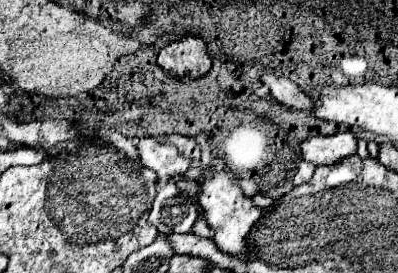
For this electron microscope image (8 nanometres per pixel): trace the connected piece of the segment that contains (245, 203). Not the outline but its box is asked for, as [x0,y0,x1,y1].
[199,169,261,255]

